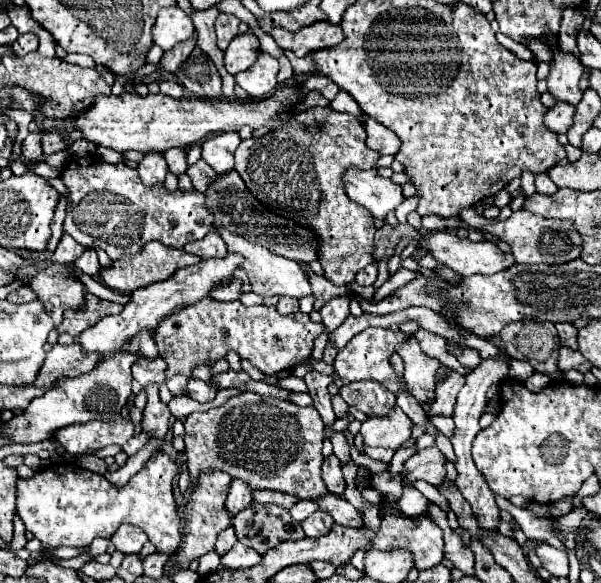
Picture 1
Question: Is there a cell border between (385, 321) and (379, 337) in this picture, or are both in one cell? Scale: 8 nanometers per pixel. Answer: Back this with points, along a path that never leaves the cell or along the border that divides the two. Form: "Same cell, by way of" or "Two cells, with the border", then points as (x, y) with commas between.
Two cells, with the border (338, 350), (342, 350), (357, 334), (360, 334), (363, 330), (368, 330), (372, 327), (389, 329)

